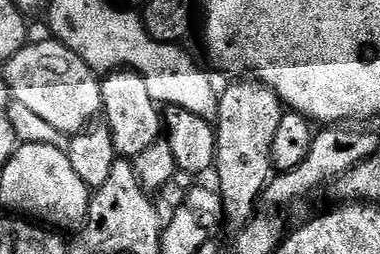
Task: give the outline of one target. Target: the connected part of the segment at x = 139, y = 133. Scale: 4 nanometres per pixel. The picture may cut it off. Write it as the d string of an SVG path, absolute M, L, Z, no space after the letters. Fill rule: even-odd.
M111 72L103 75L101 82L104 122L112 134L112 142L119 157L133 158L144 154L148 146L163 139L164 118L160 113L160 105L152 98L152 94L148 94L148 82L144 82L144 78L138 72Z

